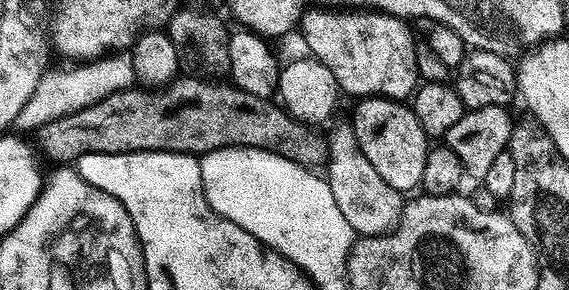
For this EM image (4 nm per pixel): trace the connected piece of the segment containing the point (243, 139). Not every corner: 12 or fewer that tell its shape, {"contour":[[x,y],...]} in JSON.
{"contour":[[232,83],[130,87],[35,130],[88,153],[247,147],[324,166],[326,138]]}

